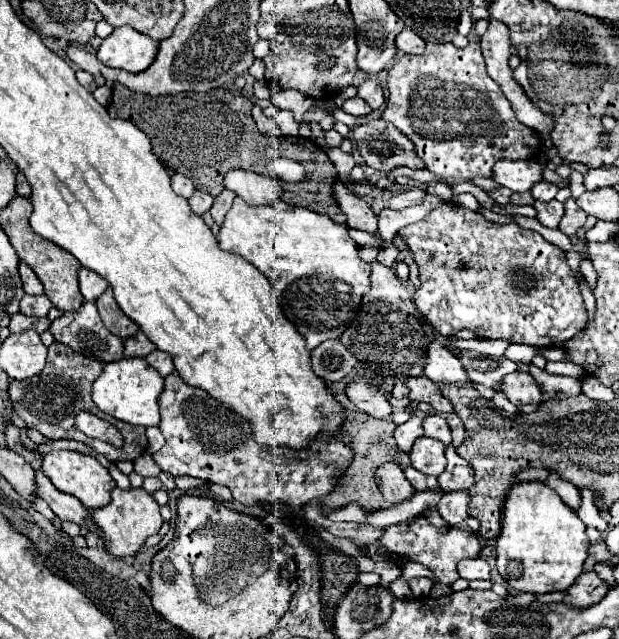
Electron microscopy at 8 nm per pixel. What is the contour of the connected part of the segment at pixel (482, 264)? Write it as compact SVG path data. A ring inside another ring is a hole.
M442 203L422 221L402 227L398 235L414 253L414 261L420 269L420 287L414 291L414 303L430 325L444 337L450 337L460 329L470 329L482 339L514 339L514 343L548 347L572 339L586 327L588 313L576 283L576 275L566 263L566 253L548 243L540 233L522 229L516 221L500 225L486 221L480 213L456 203ZM514 267L524 267L536 279L536 287L530 293L520 293L512 285L508 287Z

